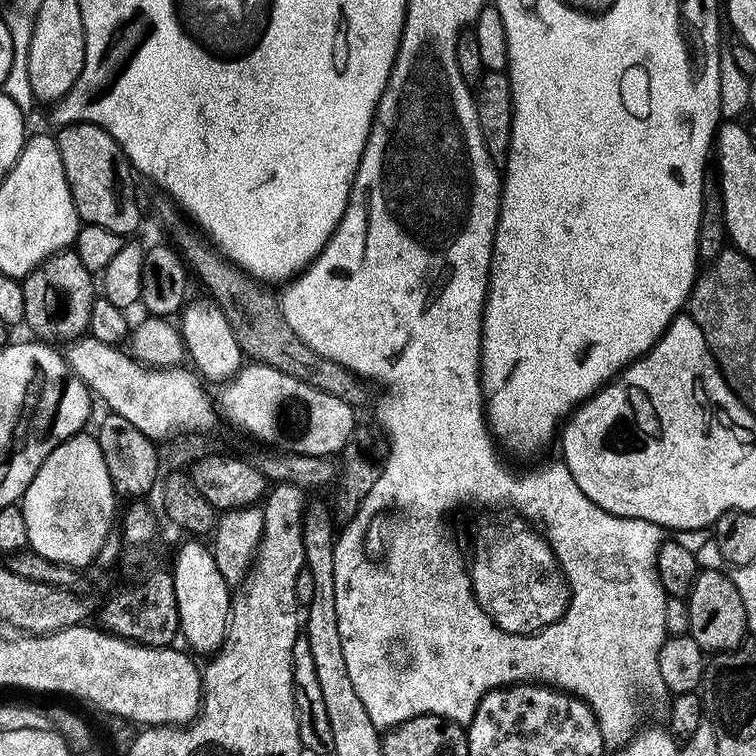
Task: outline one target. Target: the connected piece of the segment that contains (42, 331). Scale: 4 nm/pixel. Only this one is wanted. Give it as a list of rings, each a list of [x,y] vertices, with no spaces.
[[[75,250],[56,252],[21,281],[25,309],[24,324],[39,339],[48,342],[71,342],[89,331],[89,322],[96,301],[94,276],[88,272]]]

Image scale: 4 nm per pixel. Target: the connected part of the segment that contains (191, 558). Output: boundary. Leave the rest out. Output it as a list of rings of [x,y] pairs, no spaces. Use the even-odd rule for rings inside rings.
[[[188,538],[185,541],[185,544],[176,552],[176,561],[172,566],[170,565],[180,615],[179,635],[189,644],[187,647],[193,653],[208,652],[207,654],[212,654],[224,642],[234,596],[229,584],[219,573],[213,549],[196,538]]]

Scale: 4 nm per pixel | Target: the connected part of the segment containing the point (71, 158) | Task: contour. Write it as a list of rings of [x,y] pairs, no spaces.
[[[87,122],[67,124],[55,133],[55,137],[62,154],[62,170],[81,221],[114,230],[114,234],[125,238],[131,237],[131,232],[140,228],[140,204],[132,200],[132,188],[128,185],[128,157],[116,139],[105,128]]]

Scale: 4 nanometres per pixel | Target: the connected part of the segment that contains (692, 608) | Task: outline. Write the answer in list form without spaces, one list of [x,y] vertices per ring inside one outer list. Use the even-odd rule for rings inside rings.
[[[706,567],[696,574],[696,580],[686,597],[689,626],[687,635],[702,646],[705,653],[728,652],[744,643],[749,635],[746,609],[742,606],[741,595],[732,581],[731,575],[723,576],[720,572]]]

